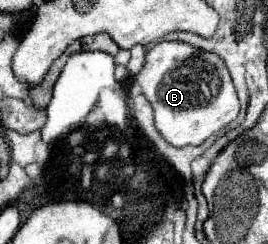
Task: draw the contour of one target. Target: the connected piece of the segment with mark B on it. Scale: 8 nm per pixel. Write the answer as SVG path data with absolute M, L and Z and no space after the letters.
M161 41L145 55L145 65L135 77L143 95L153 105L155 127L173 147L201 145L239 115L239 99L223 61L207 51L179 41Z

